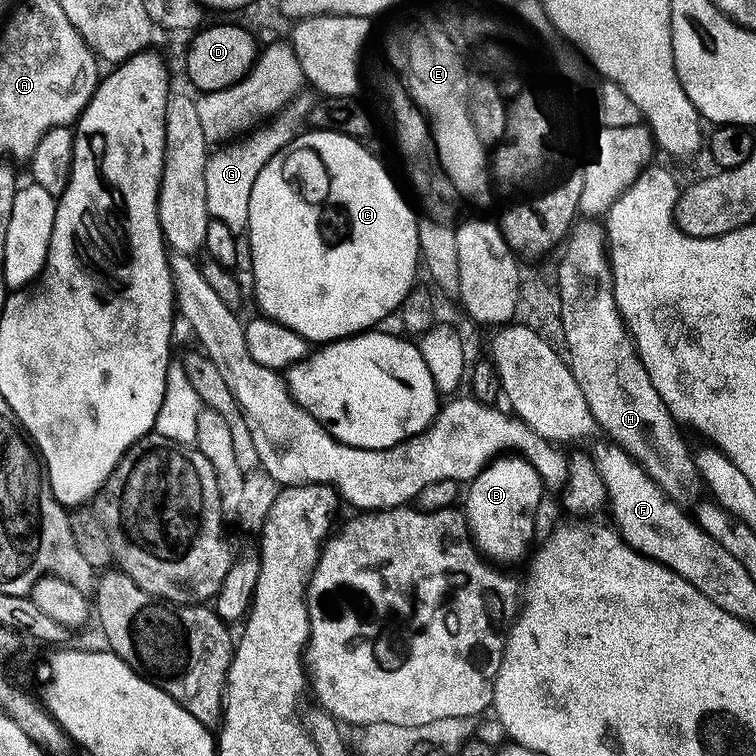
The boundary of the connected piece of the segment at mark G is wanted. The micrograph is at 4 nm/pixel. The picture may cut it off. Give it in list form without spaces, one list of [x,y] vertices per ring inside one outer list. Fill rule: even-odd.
[[[302,90],[263,126],[217,147],[209,155],[206,162],[206,206],[211,219],[230,226],[230,230],[234,233],[247,233],[250,218],[250,190],[254,190],[254,181],[258,179],[258,174],[262,174],[262,166],[266,166],[266,162],[270,162],[274,154],[278,154],[291,140],[301,135],[302,127],[314,103],[314,96],[311,95],[313,96],[311,91]]]

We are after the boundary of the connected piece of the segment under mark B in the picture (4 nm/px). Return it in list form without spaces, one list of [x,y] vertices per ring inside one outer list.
[[[501,454],[492,460],[470,481],[466,488],[466,500],[468,496],[466,515],[477,549],[489,561],[500,566],[512,566],[508,564],[522,559],[524,555],[527,557],[528,547],[531,546],[532,539],[536,536],[536,511],[539,510],[540,499],[544,495],[546,495],[544,483],[540,480],[538,470],[534,470],[530,462],[526,462],[515,454]]]

